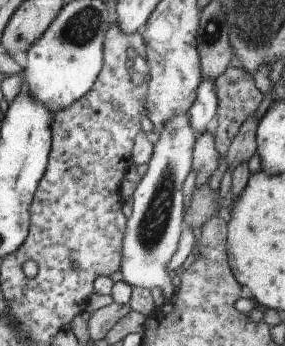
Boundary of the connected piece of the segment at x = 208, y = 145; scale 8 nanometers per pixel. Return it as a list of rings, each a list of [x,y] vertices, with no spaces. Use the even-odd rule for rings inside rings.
[[[215,129],[202,132],[192,152],[192,170],[197,170],[197,182],[202,185],[207,178],[217,170],[219,164],[218,150],[216,149]]]

